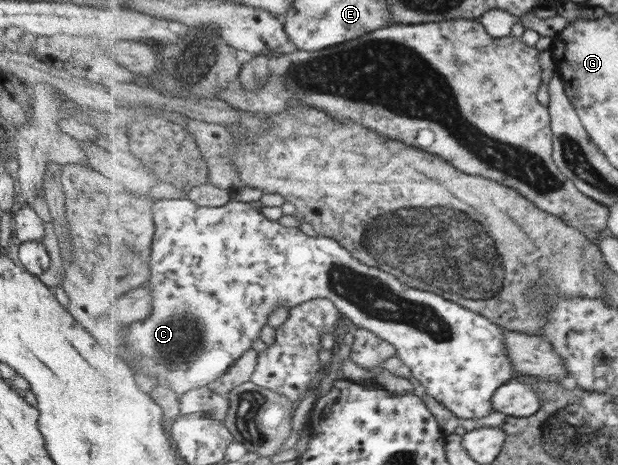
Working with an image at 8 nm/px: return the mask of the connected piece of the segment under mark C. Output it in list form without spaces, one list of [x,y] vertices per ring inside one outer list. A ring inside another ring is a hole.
[[[189,198],[161,199],[156,201],[153,206],[153,213],[155,218],[155,237],[151,257],[152,275],[146,285],[148,285],[152,297],[154,297],[154,311],[152,311],[152,315],[148,319],[144,319],[140,323],[134,323],[128,329],[128,349],[132,349],[132,353],[140,353],[140,363],[142,363],[140,373],[152,377],[154,383],[158,386],[169,385],[178,398],[188,393],[191,389],[206,389],[212,382],[224,376],[229,371],[229,368],[235,364],[236,360],[239,360],[244,353],[251,351],[254,342],[260,339],[262,327],[269,323],[273,311],[283,305],[289,305],[293,308],[300,306],[306,301],[319,298],[327,298],[334,302],[335,306],[351,321],[357,331],[369,329],[378,337],[395,345],[397,356],[402,359],[404,365],[410,367],[413,377],[426,386],[427,392],[434,399],[443,403],[449,411],[452,411],[461,420],[479,420],[492,412],[496,412],[491,402],[492,396],[503,385],[518,377],[513,368],[512,360],[507,354],[503,326],[498,325],[491,318],[484,317],[481,313],[476,313],[475,310],[468,309],[458,302],[445,298],[443,295],[432,293],[430,290],[416,289],[414,286],[400,281],[392,273],[365,265],[351,250],[343,246],[335,238],[320,235],[310,237],[306,233],[302,233],[297,227],[286,227],[279,220],[271,221],[268,217],[264,217],[260,211],[250,207],[248,203],[241,203],[240,201],[230,201],[230,203],[222,207],[201,207]]]

